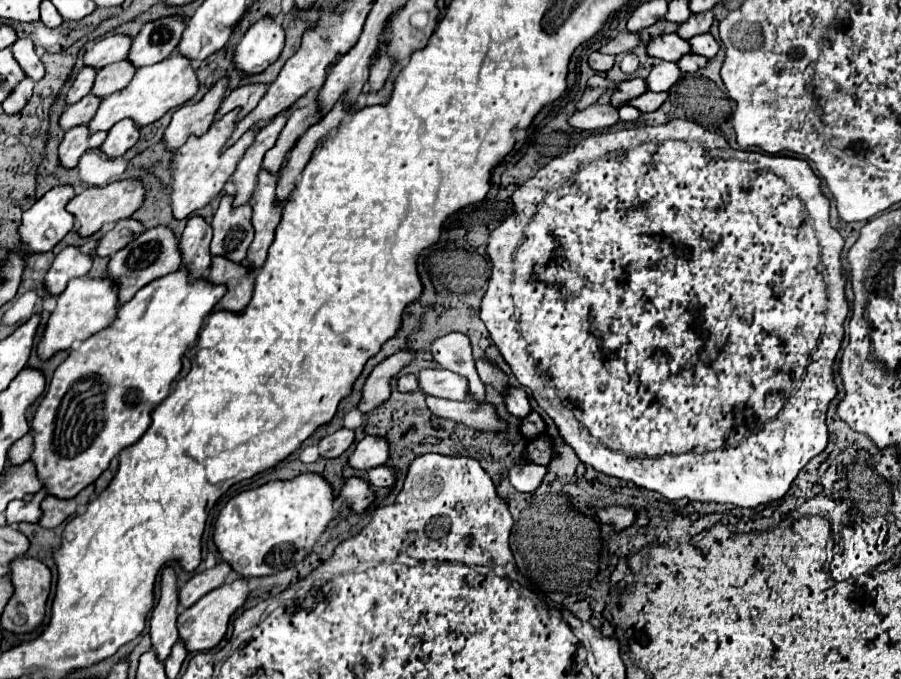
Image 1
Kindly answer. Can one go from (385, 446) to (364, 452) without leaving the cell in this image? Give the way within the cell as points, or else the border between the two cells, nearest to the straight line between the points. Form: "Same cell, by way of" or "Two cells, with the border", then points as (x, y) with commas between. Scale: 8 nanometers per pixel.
Same cell, by way of (374, 451)

